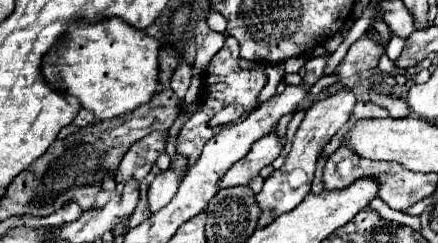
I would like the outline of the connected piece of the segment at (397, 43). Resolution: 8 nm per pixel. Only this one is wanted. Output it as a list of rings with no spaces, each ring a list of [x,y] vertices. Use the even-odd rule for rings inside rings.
[[[391,37],[389,45],[387,45],[387,49],[385,49],[387,57],[389,57],[391,61],[397,61],[403,50],[403,45],[405,45],[405,41],[403,41],[403,39],[399,39],[399,37]]]

